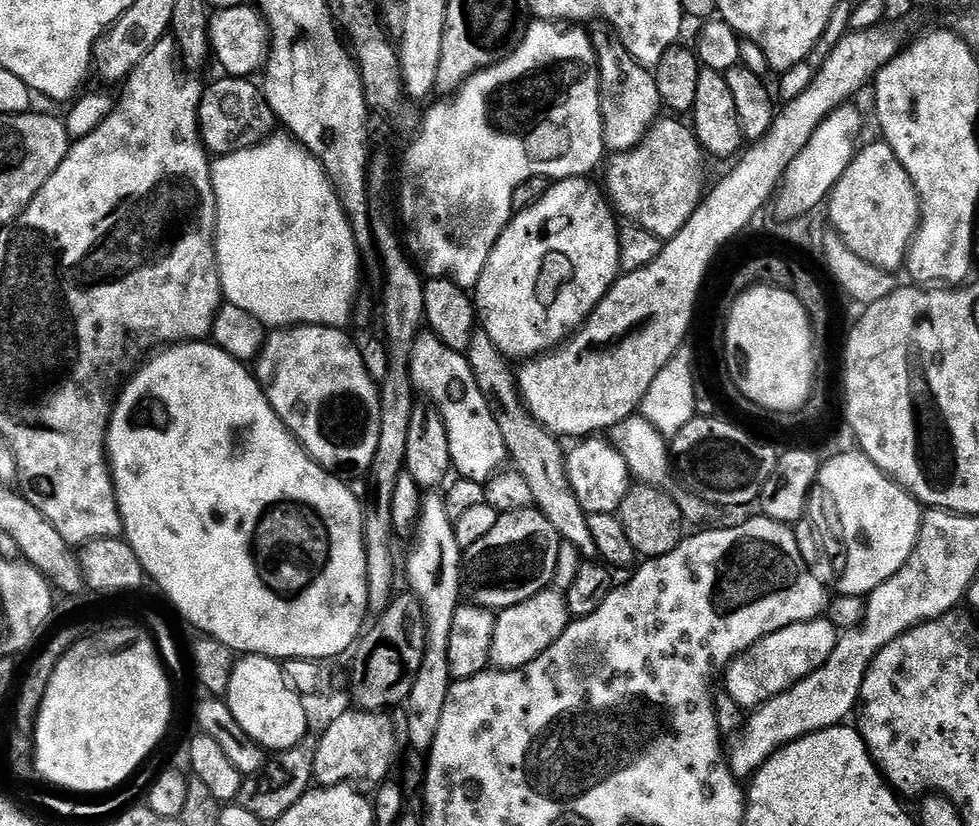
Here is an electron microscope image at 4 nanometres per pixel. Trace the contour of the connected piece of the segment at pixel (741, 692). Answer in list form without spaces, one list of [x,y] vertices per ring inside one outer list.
[[[791,624],[785,628],[775,629],[769,636],[761,636],[759,642],[751,648],[745,648],[727,665],[724,676],[724,688],[728,696],[736,704],[747,710],[755,709],[770,698],[782,694],[794,687],[799,680],[805,680],[814,670],[818,670],[830,658],[836,649],[836,640],[824,632],[816,636],[812,626],[803,629],[808,640],[800,640],[801,625]]]

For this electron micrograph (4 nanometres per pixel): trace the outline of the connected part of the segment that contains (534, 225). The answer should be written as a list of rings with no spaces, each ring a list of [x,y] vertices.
[[[588,178],[557,180],[529,208],[515,213],[498,242],[474,289],[474,303],[483,331],[509,358],[535,358],[564,343],[583,325],[598,302],[621,275],[620,228],[607,195]]]

